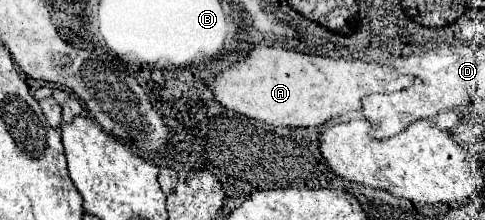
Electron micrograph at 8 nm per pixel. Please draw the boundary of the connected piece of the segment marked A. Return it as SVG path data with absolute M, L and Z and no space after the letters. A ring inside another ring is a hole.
M254 49L244 61L218 73L208 87L220 105L248 119L274 127L318 127L342 113L358 111L362 97L400 91L410 81L412 77L376 63L316 57L286 49Z

